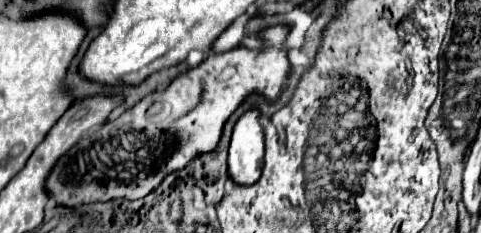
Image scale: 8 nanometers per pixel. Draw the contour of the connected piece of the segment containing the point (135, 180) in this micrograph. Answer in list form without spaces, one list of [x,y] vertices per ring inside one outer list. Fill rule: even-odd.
[[[287,25],[265,27],[259,33],[261,47],[249,49],[237,45],[223,55],[205,57],[203,63],[173,79],[163,91],[143,97],[117,119],[107,121],[89,139],[79,141],[71,151],[61,155],[61,161],[49,173],[49,179],[45,179],[45,191],[63,207],[107,203],[113,199],[135,201],[149,195],[165,175],[181,171],[189,159],[213,151],[221,139],[223,125],[249,95],[263,95],[269,103],[279,99],[289,75],[287,35]],[[153,101],[163,103],[163,113],[147,117],[147,107]]]

